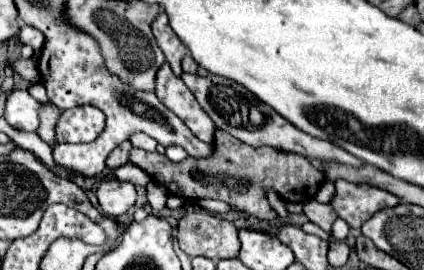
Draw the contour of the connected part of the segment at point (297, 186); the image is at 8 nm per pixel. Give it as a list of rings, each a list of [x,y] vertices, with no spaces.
[[[224,130],[214,132],[214,152],[208,158],[186,158],[184,162],[174,164],[164,154],[132,148],[130,162],[148,172],[154,182],[164,184],[174,196],[182,196],[188,200],[222,200],[232,208],[252,214],[260,220],[274,220],[278,216],[268,204],[268,190],[274,190],[286,202],[308,202],[316,196],[318,188],[324,182],[324,172],[318,170],[310,160],[296,154],[280,152],[276,148],[252,148],[238,142]]]

